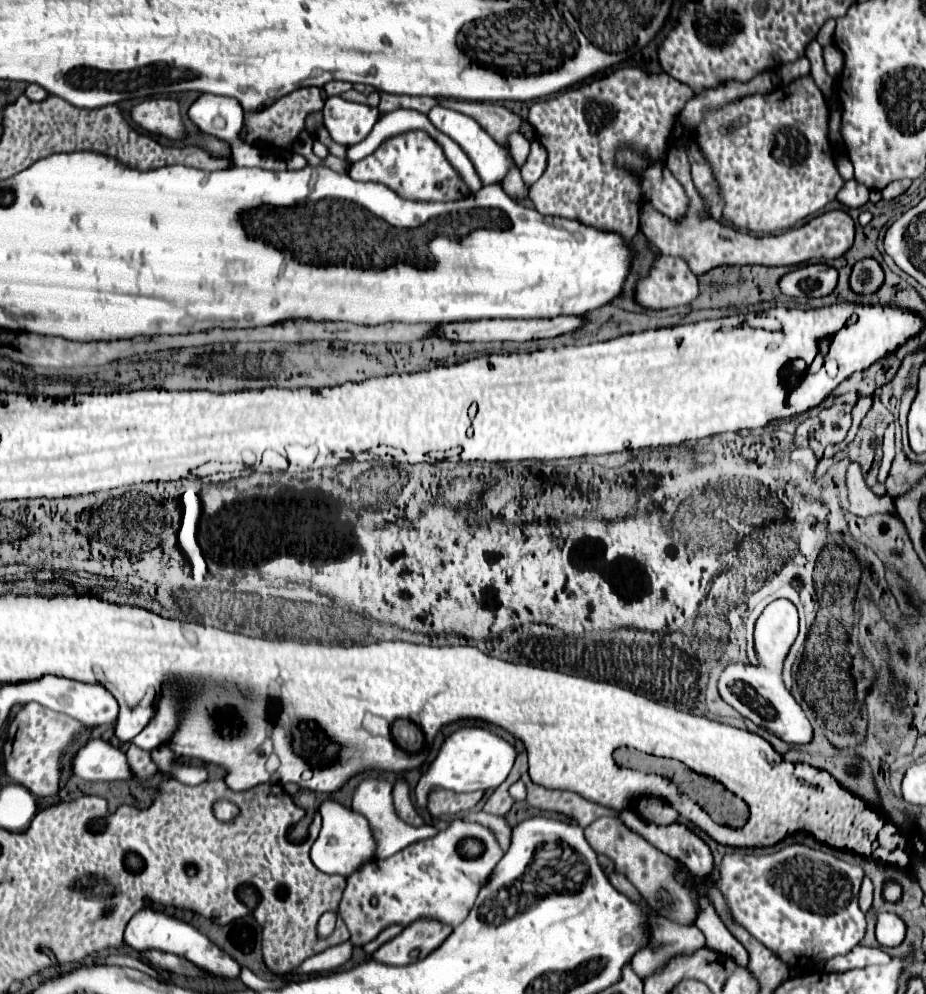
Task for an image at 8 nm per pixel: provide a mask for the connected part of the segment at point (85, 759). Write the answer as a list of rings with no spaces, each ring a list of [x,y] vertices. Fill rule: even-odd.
[[[90,738],[72,758],[72,774],[82,780],[130,780],[126,754],[102,738]]]

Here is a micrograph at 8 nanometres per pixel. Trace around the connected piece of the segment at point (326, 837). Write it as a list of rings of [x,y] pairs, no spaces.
[[[326,800],[320,806],[320,814],[322,814],[322,830],[312,846],[310,858],[312,858],[314,866],[318,870],[322,870],[324,874],[340,874],[340,876],[348,878],[364,862],[374,858],[376,844],[372,840],[372,830],[368,828],[368,822],[364,822],[364,818],[358,812],[344,808],[342,804],[334,802],[334,800]]]

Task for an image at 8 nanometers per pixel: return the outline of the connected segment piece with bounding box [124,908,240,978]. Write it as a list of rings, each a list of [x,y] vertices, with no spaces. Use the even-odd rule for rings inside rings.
[[[142,908],[138,910],[132,920],[128,922],[126,926],[126,932],[124,932],[124,942],[138,950],[138,952],[144,952],[144,950],[162,950],[162,952],[172,952],[172,954],[180,954],[184,958],[188,958],[190,962],[194,962],[196,966],[208,970],[210,974],[214,976],[222,976],[222,978],[238,978],[240,974],[240,964],[228,956],[224,950],[220,950],[208,936],[204,936],[200,930],[196,930],[192,924],[176,918],[176,916],[170,916],[166,912],[160,912],[160,910],[154,910],[154,908]]]

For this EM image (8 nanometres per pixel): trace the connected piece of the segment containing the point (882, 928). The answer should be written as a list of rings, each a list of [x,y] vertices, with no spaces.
[[[890,912],[878,914],[876,940],[880,942],[880,946],[898,946],[904,940],[904,932],[906,932],[906,926],[896,914],[890,914]]]

